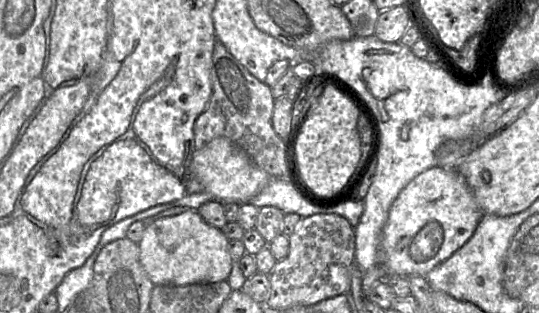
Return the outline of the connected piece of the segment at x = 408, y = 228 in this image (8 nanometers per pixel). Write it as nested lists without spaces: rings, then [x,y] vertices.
[[[434,166],[422,172],[399,193],[390,207],[388,219],[383,227],[380,242],[383,263],[380,265],[383,267],[385,278],[425,277],[472,237],[483,215],[470,188],[455,169]]]

